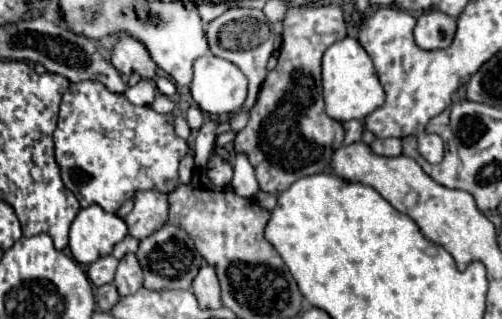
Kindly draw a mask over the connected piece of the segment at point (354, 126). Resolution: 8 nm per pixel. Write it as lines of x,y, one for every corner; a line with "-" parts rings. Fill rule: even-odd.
348,120
344,122
344,130
346,130
346,138
344,144
352,144
352,142
360,142
362,140
362,122
360,120

